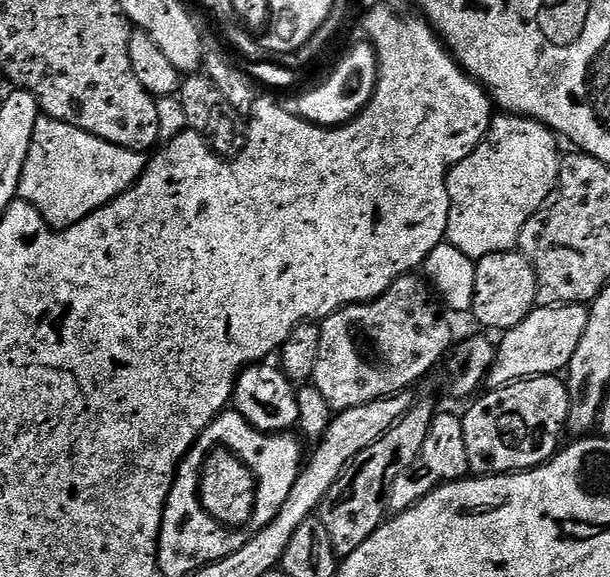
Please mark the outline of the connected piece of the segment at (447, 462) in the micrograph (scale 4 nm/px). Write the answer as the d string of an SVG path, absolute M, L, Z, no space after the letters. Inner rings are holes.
M435 414L432 429L428 429L428 437L424 441L424 449L420 449L420 457L404 473L400 473L390 482L388 507L394 515L412 509L428 493L432 493L444 483L455 483L457 479L467 478L471 474L468 465L468 448L464 445L464 425L462 415Z

